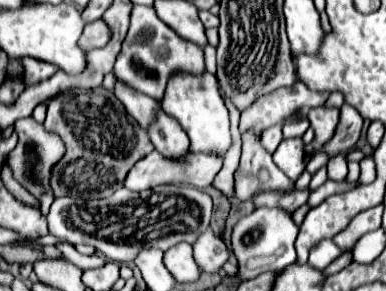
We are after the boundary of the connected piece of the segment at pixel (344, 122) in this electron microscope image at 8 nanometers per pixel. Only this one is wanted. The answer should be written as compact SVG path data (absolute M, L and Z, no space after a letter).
M343 104L341 106L341 116L339 116L339 124L335 128L335 134L333 138L329 140L329 144L325 144L321 150L329 156L337 156L339 152L349 152L355 142L359 140L359 134L361 134L361 126L363 126L363 118L361 114L349 106L349 104Z

